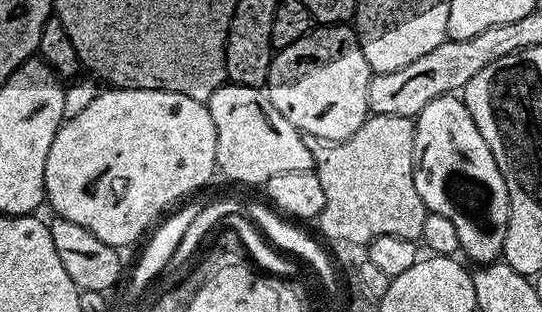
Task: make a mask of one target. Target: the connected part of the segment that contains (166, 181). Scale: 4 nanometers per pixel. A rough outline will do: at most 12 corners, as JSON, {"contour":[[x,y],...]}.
{"contour":[[105,88],[47,152],[56,217],[131,245],[216,170],[206,103]]}

